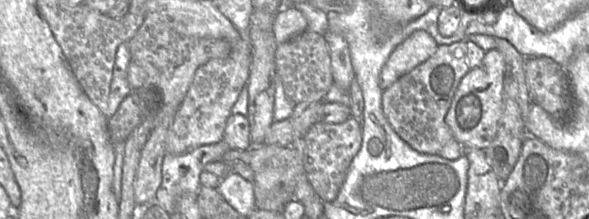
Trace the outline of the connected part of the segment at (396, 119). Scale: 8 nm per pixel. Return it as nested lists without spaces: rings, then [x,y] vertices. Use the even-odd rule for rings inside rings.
[[[466,41],[438,45],[429,59],[383,91],[382,109],[389,124],[420,153],[439,155],[440,150],[454,138],[445,117],[461,79],[470,70],[466,55]]]

